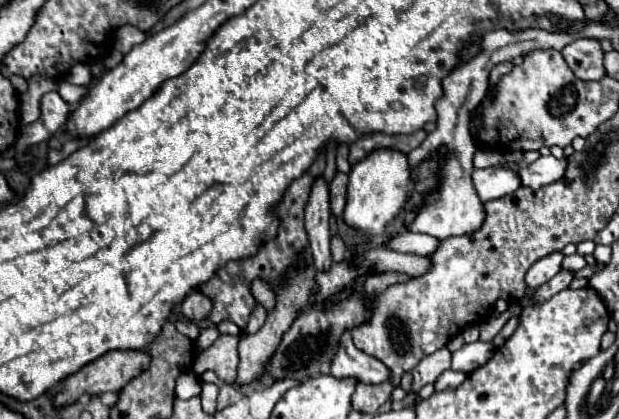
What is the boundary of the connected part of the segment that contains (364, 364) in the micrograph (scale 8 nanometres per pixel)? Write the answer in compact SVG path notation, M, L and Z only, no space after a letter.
M348 330L340 336L338 352L330 360L330 372L332 376L338 378L352 376L358 382L366 382L366 384L380 384L392 378L390 370L378 358L364 354L352 344L352 336Z

